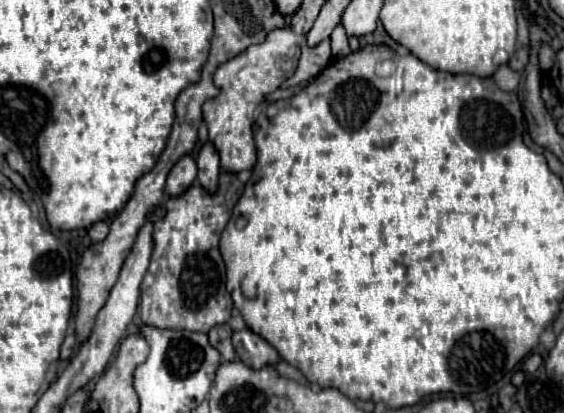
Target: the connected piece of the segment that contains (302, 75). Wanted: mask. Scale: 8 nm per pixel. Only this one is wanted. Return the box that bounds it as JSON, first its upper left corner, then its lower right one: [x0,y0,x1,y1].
[285,40,329,86]

